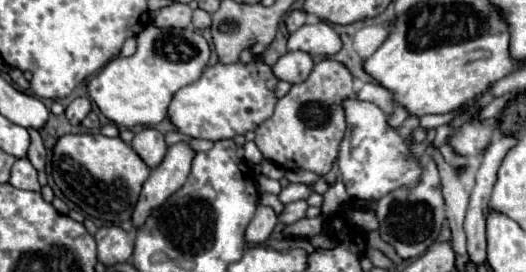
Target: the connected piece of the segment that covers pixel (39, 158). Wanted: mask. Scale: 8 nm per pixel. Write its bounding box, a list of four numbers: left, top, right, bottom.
[27,128,45,170]

